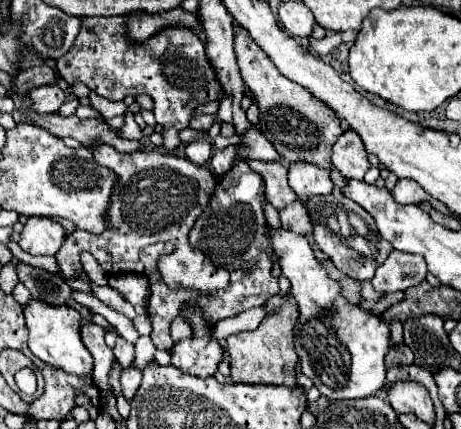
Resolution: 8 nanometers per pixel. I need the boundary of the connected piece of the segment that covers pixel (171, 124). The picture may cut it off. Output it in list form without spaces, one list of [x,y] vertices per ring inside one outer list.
[[[114,16],[114,18],[82,18],[80,34],[70,48],[70,52],[56,62],[58,72],[68,84],[82,82],[88,88],[92,88],[96,94],[104,96],[106,100],[124,100],[126,96],[136,94],[150,94],[154,98],[154,116],[158,124],[164,126],[164,148],[172,152],[176,146],[180,146],[178,132],[188,126],[190,116],[194,108],[202,102],[218,100],[222,96],[222,88],[212,72],[212,66],[204,52],[202,38],[184,26],[166,26],[158,34],[150,36],[144,42],[134,42],[126,38],[126,18]]]

